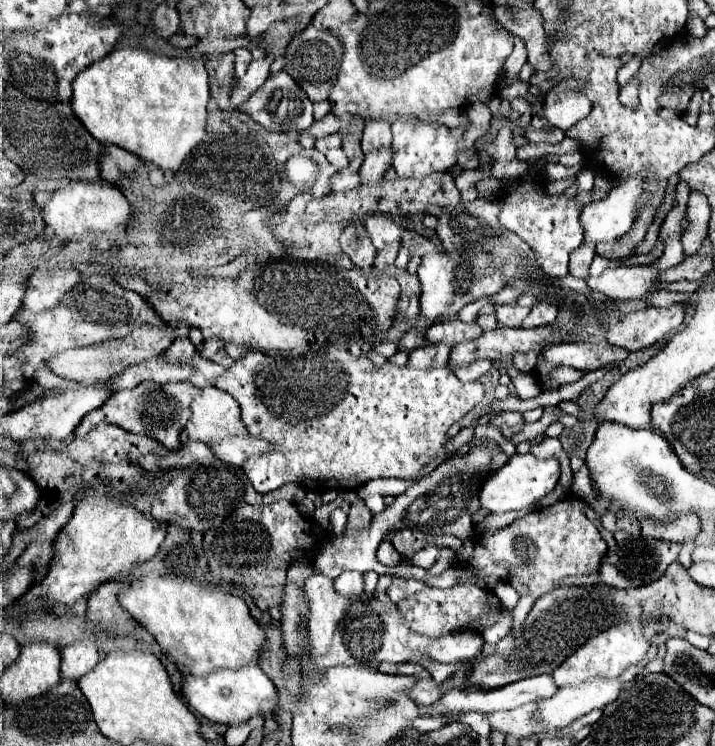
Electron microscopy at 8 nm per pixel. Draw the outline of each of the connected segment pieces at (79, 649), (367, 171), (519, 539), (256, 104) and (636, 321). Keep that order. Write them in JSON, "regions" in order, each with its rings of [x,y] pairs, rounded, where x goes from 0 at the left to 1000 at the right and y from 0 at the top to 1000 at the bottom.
{"regions":[[[[110,857],[85,870],[85,910],[108,913],[113,905],[124,902],[138,886],[138,875],[130,859]]],[[[547,197],[541,200],[524,200],[524,202],[516,202],[510,208],[510,216],[502,227],[505,232],[505,240],[508,243],[516,243],[516,245],[524,245],[533,240],[533,235],[541,229],[541,224],[547,221],[550,216],[550,202]]],[[[796,666],[779,677],[745,685],[706,709],[664,720],[664,739],[653,749],[656,763],[673,763],[703,779],[729,779],[743,787],[745,800],[762,798],[787,773],[829,771],[849,739],[835,706],[818,693],[818,672]]],[[[399,95],[376,101],[376,106],[334,146],[345,151],[354,162],[368,168],[373,176],[390,176],[390,178],[427,176],[438,168],[438,138],[432,135],[427,122],[413,111],[413,106]]],[[[944,406],[930,414],[902,412],[877,420],[866,433],[855,436],[846,444],[846,454],[855,462],[866,462],[880,471],[897,471],[950,441],[955,428],[958,412],[952,406]]]]}

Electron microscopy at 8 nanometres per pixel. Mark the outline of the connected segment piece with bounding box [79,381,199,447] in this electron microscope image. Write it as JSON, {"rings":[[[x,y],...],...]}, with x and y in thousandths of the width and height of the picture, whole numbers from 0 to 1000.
{"rings":[[[200,511],[186,521],[161,524],[158,532],[152,535],[152,543],[144,543],[141,548],[133,548],[130,554],[124,554],[124,559],[119,559],[119,564],[113,564],[110,575],[124,578],[138,564],[147,564],[147,567],[158,567],[169,575],[178,575],[183,580],[192,580],[192,583],[208,583],[208,586],[231,594],[234,599],[248,599],[250,580],[264,562],[264,540],[270,538],[270,532],[276,527],[278,527],[278,521],[270,519],[267,513],[222,516],[222,513]]]}

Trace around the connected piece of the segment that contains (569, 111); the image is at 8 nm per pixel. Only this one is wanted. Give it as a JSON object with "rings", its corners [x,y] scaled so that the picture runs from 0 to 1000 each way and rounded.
{"rings":[[[773,114],[773,119],[762,127],[759,149],[773,170],[793,176],[799,168],[818,160],[829,146],[829,138],[807,119]]]}

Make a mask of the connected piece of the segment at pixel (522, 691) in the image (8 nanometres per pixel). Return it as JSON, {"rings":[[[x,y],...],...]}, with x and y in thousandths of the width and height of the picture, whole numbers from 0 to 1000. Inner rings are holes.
{"rings":[[[754,905],[754,908],[740,908],[734,913],[720,913],[717,918],[706,918],[701,924],[687,924],[687,926],[673,926],[673,924],[631,924],[622,929],[611,945],[608,953],[614,956],[648,956],[648,953],[670,953],[670,956],[690,956],[690,953],[706,953],[706,950],[720,950],[731,942],[751,940],[751,937],[768,937],[779,929],[779,918],[771,905]]]}

